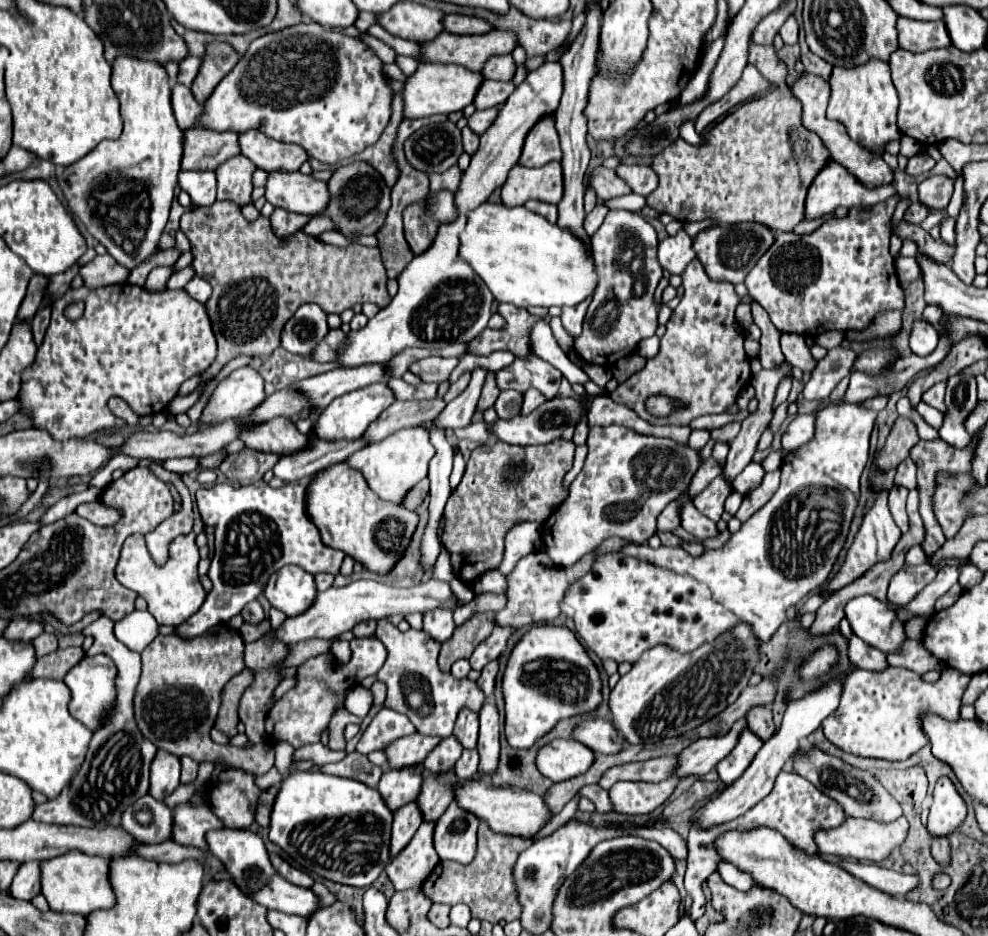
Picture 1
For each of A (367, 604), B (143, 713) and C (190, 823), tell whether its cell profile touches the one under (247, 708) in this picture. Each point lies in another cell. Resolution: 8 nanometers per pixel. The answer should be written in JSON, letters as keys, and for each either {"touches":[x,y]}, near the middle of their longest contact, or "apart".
{"A":{"touches":[282,643]},"B":{"touches":[243,656]},"C":"apart"}

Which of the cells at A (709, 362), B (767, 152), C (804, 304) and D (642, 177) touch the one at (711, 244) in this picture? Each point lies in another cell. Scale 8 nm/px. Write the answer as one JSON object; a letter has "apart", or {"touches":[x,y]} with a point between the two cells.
{"A":{"touches":[713,277]},"B":{"touches":[750,220]},"C":{"touches":[761,256]},"D":"apart"}

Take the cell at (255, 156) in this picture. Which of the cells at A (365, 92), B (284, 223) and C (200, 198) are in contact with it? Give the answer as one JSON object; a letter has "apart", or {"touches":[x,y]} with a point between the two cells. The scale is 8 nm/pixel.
{"A":{"touches":[277,140]},"B":"apart","C":"apart"}

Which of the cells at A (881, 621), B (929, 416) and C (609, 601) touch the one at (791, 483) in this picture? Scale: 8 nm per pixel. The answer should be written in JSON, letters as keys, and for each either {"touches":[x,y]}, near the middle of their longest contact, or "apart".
{"A":"apart","B":"apart","C":{"touches":[689,576]}}

